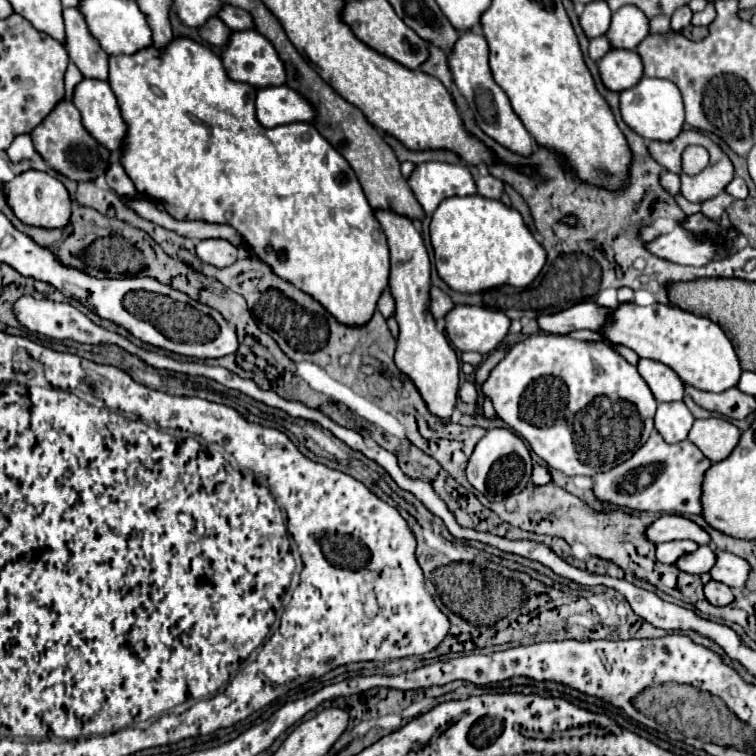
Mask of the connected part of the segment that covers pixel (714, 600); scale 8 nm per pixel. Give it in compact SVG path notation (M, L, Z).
M708 581L704 587L704 593L712 605L728 605L734 601L732 589L720 581Z

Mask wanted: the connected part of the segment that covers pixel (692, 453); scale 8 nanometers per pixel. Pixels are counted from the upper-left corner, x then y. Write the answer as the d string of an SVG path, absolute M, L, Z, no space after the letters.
M654 431L652 437L628 461L594 477L594 495L600 501L636 511L700 515L702 481L710 467L712 461L692 441L686 439L682 443L670 445L660 437L660 433Z

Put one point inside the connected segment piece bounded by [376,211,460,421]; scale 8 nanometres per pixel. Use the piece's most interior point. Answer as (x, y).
(423, 353)

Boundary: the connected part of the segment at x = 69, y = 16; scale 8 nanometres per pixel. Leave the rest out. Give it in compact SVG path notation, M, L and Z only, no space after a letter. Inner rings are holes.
M76 7L64 9L64 27L66 27L66 39L64 47L70 55L70 59L76 63L80 73L90 79L108 79L108 55L92 41L92 35L88 33L88 27L84 25L84 17L80 17L80 11Z

